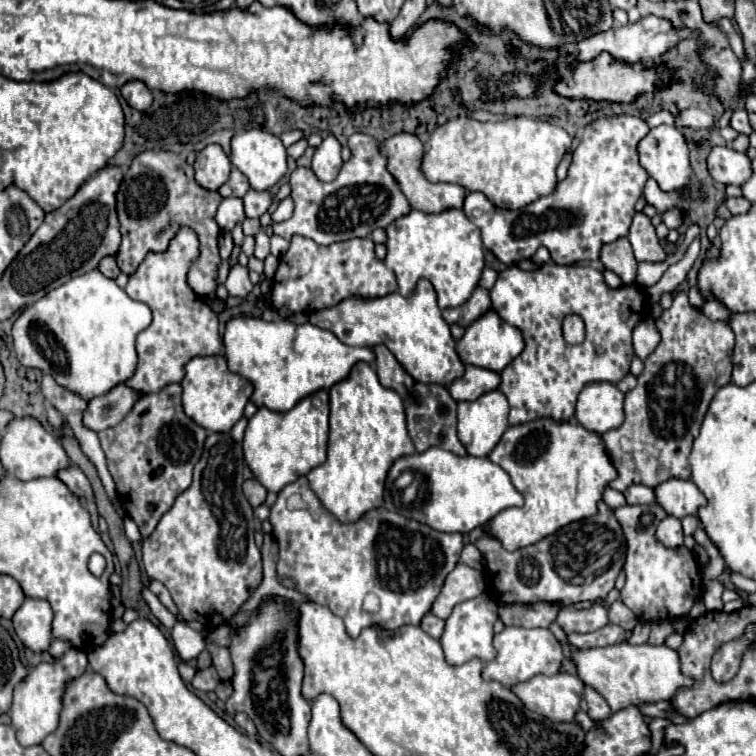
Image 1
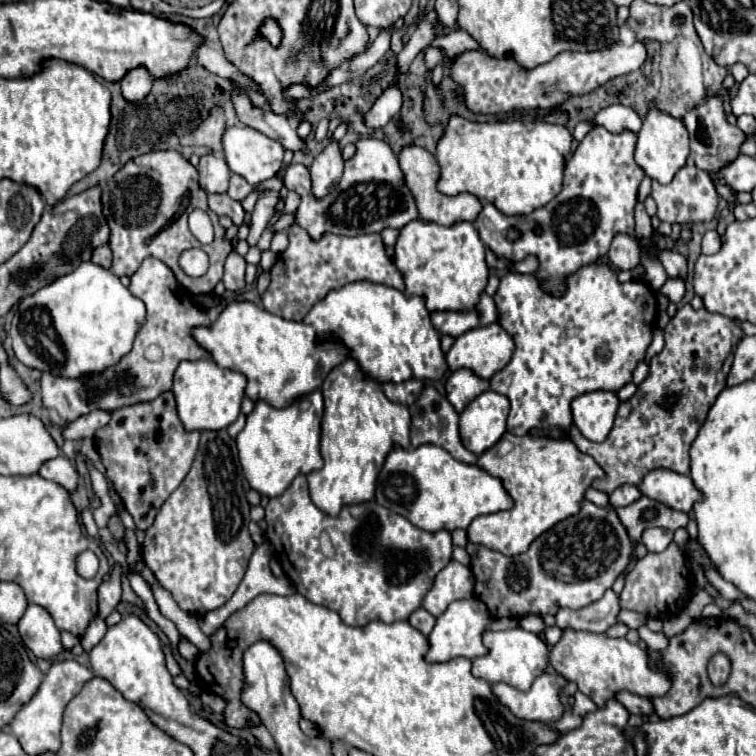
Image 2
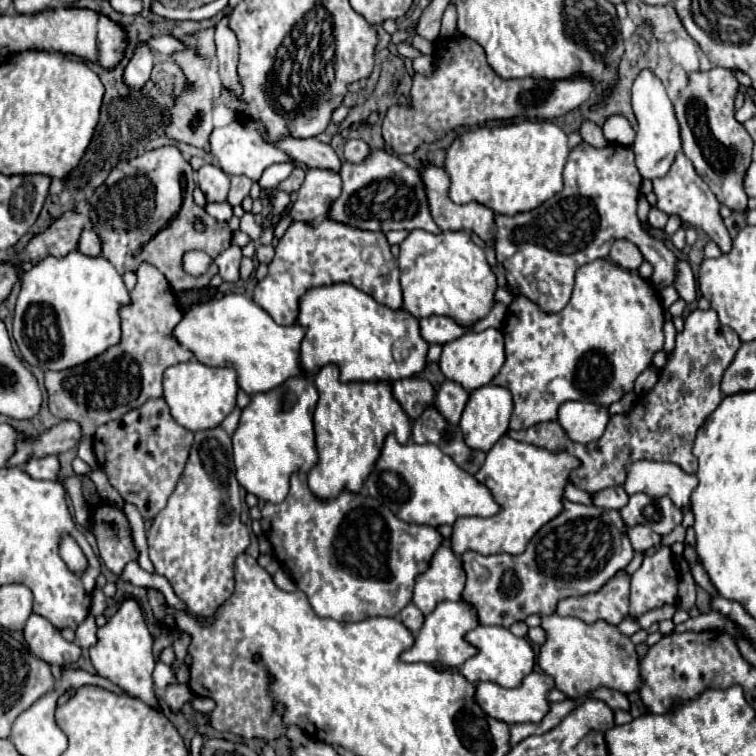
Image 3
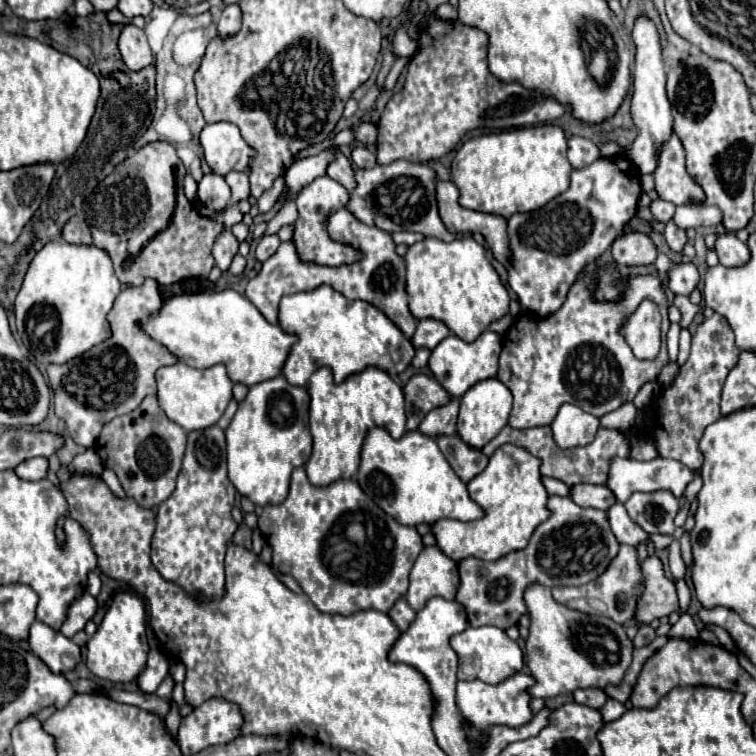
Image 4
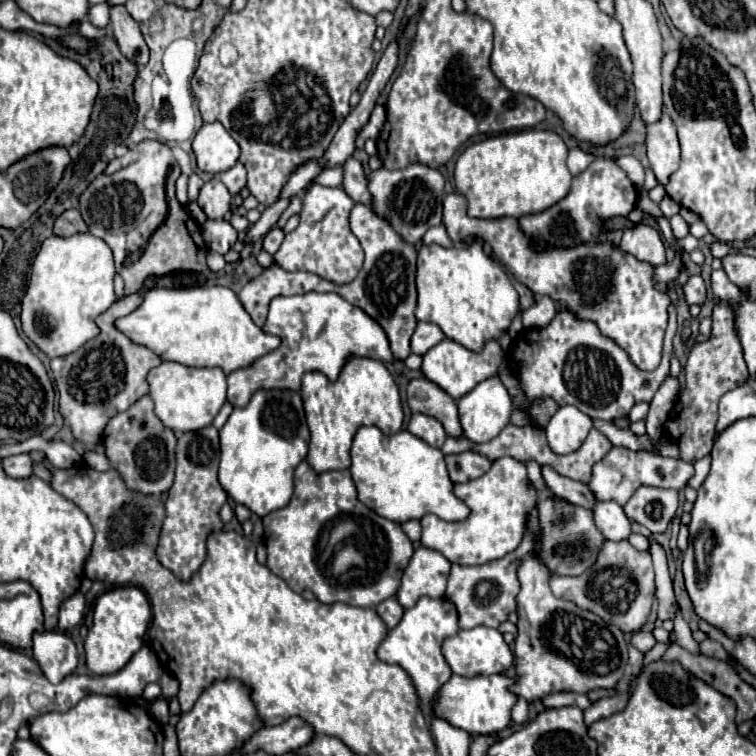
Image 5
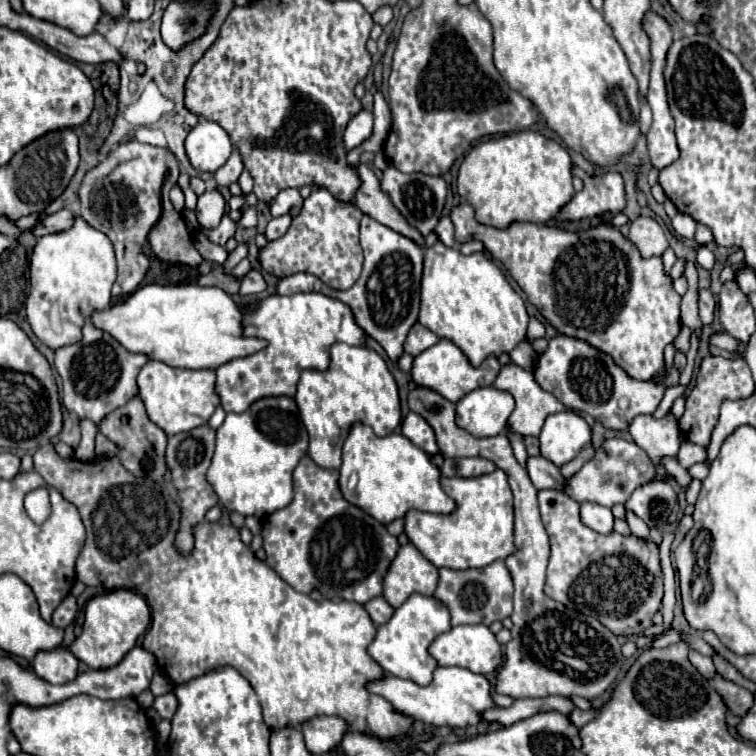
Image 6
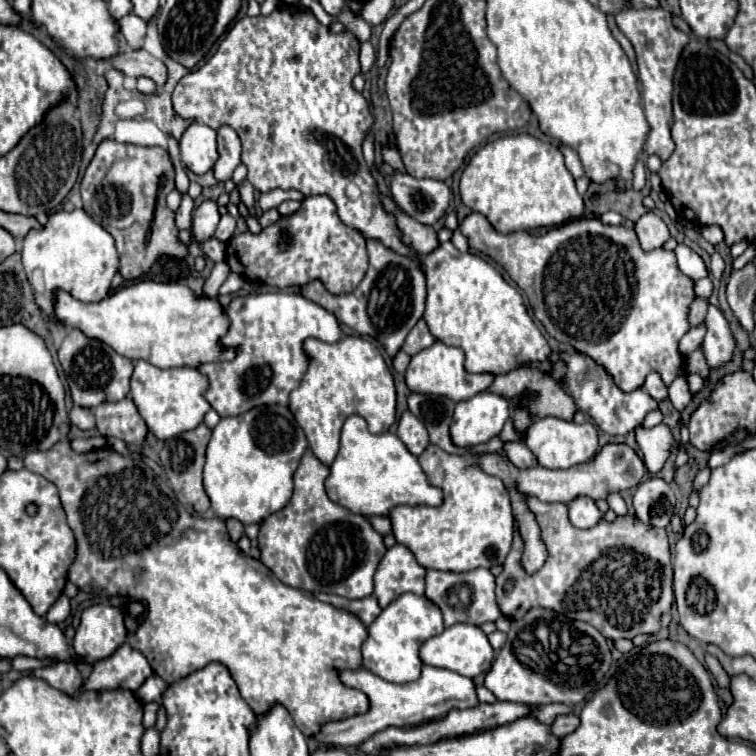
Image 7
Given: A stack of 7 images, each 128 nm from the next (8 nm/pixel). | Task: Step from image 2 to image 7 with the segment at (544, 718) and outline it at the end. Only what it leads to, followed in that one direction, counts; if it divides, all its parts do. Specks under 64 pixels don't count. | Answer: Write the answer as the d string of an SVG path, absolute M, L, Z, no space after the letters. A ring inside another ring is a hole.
M424 666L420 680L406 682L406 684L394 684L388 682L370 670L358 670L358 672L342 672L340 680L346 686L362 690L370 698L370 710L360 716L352 716L346 720L326 722L322 724L320 732L314 734L314 738L324 746L358 746L372 734L388 728L388 726L418 726L422 722L432 722L438 718L444 718L452 708L474 708L480 704L476 696L476 684L472 678L460 676L458 672L446 670L446 668L432 668Z

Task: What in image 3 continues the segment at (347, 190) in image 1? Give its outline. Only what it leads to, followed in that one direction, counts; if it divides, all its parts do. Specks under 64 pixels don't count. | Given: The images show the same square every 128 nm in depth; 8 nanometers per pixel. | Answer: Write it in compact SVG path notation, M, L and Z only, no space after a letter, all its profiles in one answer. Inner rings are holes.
M372 148L372 152L360 162L342 162L342 194L330 206L326 218L360 228L360 230L414 230L422 228L428 232L440 232L434 224L428 202L424 194L424 184L416 168L404 164L396 154L390 154L382 148ZM296 166L296 168L292 170L292 174L290 174L284 182L280 182L278 190L285 191L287 193L297 191L298 188L302 186L302 180L304 180L304 170L302 170L300 166Z

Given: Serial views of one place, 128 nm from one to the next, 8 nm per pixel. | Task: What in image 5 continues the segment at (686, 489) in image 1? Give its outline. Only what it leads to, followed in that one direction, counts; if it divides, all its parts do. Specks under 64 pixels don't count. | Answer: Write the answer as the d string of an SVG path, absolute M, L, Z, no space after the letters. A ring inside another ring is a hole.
M614 446L612 452L608 452L608 456L604 460L594 464L592 480L588 482L588 486L592 488L592 492L596 492L598 500L614 500L620 506L624 506L628 502L628 498L640 486L682 490L688 484L688 480L692 478L692 474L694 474L692 464L688 464L684 460L664 458L664 456L656 456L656 454L648 454L648 452L632 452L628 448Z

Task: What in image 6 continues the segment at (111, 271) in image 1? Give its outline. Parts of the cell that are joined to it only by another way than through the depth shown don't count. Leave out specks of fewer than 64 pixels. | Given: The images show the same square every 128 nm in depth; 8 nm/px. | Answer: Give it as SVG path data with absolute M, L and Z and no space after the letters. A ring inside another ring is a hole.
M62 208L54 214L48 214L36 228L34 234L36 236L46 236L46 234L56 234L56 232L64 232L68 228L72 228L74 224L74 212L68 208Z

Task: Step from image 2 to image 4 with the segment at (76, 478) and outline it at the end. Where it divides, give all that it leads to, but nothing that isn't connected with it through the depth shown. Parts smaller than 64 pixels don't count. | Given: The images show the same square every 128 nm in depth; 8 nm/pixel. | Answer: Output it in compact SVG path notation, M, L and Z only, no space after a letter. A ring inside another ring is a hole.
M32 458L24 460L14 470L22 480L42 480L48 474L48 458Z

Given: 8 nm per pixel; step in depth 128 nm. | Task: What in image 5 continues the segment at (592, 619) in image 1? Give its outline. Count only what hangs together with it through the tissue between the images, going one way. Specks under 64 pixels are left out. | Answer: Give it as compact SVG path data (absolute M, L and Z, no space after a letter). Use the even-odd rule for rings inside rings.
M628 540L606 542L600 556L584 576L566 578L552 576L550 588L556 598L574 602L576 606L598 614L604 622L616 624L622 632L636 632L646 622L654 602L654 570L648 552L638 552Z

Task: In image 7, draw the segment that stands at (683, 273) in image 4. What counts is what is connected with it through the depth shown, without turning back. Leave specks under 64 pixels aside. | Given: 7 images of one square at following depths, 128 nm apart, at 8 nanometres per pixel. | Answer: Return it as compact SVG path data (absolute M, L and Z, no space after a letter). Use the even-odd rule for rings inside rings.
M710 304L708 306L708 316L706 316L706 336L702 342L708 366L720 366L722 362L732 358L734 350L734 338L730 334L728 322L722 316L722 312Z

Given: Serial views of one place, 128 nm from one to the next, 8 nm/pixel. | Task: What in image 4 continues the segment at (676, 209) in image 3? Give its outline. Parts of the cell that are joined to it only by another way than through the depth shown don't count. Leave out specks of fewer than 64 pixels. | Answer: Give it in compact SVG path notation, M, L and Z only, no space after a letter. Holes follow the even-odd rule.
M672 134L668 144L664 144L660 152L660 164L654 172L654 182L660 198L672 202L674 206L682 204L702 206L706 200L700 184L696 184L692 176L688 176L684 148L676 134ZM724 232L716 236L716 252L722 266L740 266L748 260L748 246L740 242L732 232Z

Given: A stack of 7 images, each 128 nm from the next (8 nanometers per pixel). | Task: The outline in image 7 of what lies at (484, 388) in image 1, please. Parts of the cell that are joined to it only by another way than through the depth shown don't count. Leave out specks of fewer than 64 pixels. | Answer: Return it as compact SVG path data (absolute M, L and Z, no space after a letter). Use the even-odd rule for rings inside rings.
M404 412L400 416L398 436L408 446L408 450L416 456L420 456L430 444L430 438L428 438L428 432L426 432L424 424L416 416L412 416L412 412Z

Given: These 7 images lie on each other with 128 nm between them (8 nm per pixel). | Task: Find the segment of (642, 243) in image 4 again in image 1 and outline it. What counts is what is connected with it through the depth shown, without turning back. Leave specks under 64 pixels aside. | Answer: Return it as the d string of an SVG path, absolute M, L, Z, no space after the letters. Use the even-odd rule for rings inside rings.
M620 238L610 244L604 244L600 250L600 260L604 268L618 274L624 284L634 284L638 262L632 254L632 246L628 238Z

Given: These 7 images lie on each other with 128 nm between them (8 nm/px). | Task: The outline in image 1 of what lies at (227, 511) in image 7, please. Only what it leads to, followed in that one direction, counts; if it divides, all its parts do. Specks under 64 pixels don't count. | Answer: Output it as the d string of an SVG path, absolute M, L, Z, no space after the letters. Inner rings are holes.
M320 390L302 398L288 412L274 412L268 408L258 408L258 412L248 420L244 434L244 458L254 472L256 480L270 492L280 492L292 480L306 476L312 468L326 460L328 448L328 392Z

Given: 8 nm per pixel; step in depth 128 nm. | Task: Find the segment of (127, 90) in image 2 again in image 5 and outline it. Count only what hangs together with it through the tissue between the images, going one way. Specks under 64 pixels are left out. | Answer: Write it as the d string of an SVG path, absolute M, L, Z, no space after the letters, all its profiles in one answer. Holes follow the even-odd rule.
M114 6L110 8L110 24L120 52L138 66L148 64L148 46L144 42L140 22L132 20L124 6Z

